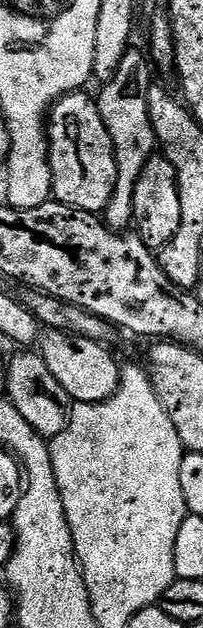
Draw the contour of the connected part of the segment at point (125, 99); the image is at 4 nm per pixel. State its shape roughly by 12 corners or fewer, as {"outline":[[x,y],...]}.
{"outline":[[127,48],[97,93],[116,154],[116,190],[106,224],[134,223],[132,198],[158,136],[148,118],[156,72]]}

